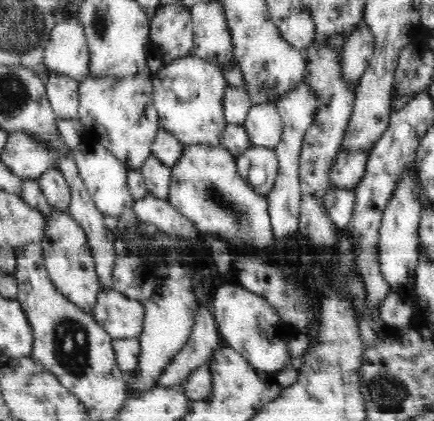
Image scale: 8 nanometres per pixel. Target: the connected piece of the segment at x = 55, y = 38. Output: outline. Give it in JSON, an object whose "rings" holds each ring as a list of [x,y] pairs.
{"rings":[[[75,16],[55,24],[45,44],[44,63],[49,74],[64,75],[78,85],[89,77],[88,40]]]}

